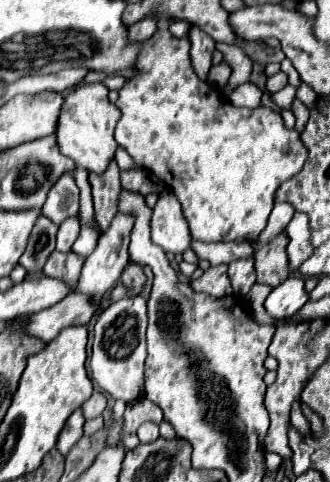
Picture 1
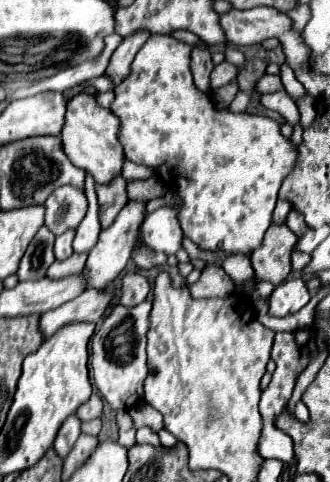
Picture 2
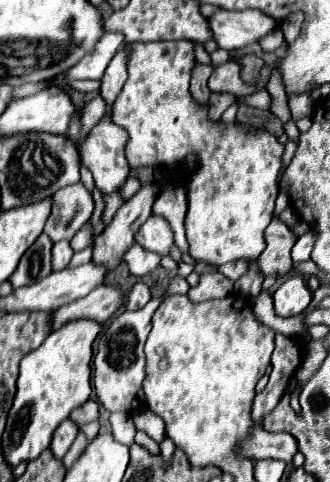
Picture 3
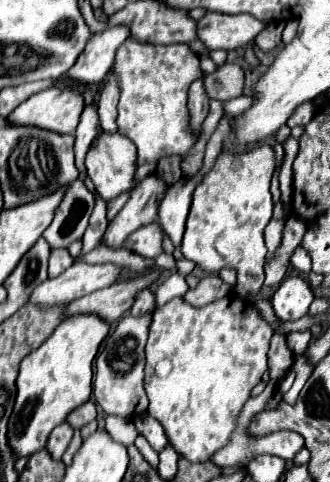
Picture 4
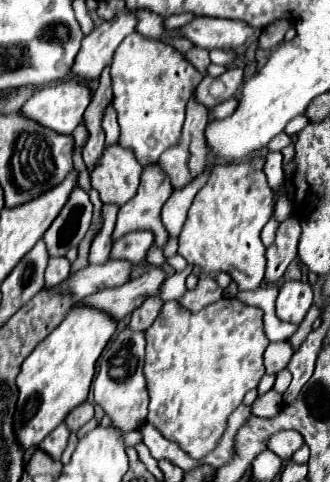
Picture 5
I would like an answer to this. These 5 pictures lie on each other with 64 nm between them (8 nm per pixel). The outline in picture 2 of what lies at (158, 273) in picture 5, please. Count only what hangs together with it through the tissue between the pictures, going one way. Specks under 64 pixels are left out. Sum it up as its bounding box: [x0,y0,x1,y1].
[40,288,114,338]

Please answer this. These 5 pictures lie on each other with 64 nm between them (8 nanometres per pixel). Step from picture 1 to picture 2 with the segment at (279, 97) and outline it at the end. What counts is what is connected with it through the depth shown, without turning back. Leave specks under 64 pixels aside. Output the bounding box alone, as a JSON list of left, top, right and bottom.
[260,90,300,128]

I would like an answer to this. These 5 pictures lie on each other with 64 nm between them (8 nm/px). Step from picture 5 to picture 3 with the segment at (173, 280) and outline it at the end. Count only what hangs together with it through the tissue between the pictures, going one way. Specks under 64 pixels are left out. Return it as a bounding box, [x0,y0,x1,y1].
[94,276,190,412]

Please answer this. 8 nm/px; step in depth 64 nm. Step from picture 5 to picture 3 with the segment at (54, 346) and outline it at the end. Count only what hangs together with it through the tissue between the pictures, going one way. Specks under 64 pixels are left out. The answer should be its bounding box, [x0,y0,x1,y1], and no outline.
[2,320,102,466]

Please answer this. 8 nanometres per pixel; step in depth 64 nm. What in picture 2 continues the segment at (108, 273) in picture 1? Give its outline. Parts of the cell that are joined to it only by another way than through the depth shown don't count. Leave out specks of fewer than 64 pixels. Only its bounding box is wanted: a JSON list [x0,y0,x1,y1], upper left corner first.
[86,200,146,288]

